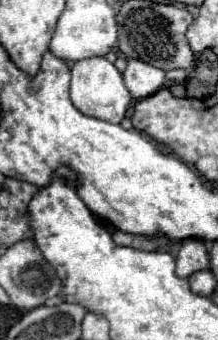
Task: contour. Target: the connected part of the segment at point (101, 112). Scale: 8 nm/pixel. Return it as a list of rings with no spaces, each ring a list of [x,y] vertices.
[[[89,57],[77,61],[71,67],[71,75],[71,101],[81,113],[109,123],[121,123],[131,103],[131,95],[121,79],[121,73],[115,69],[113,63],[109,63],[105,57]]]

